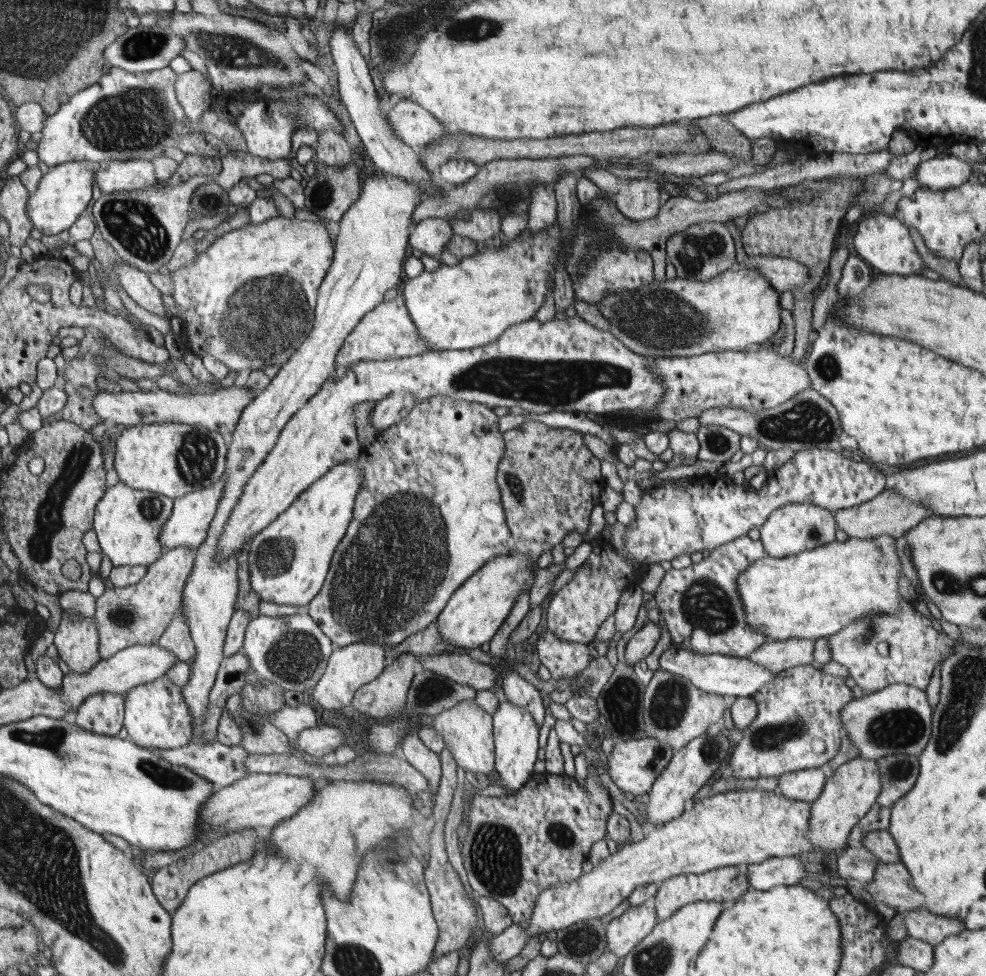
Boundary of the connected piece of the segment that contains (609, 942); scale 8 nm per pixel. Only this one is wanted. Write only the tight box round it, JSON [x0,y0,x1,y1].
[606,900,659,959]

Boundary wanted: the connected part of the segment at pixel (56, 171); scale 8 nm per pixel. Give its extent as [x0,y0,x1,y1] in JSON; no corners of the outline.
[26,161,95,236]

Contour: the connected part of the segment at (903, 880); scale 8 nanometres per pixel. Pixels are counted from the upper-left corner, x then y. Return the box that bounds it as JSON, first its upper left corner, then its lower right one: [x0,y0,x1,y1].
[865,863,924,912]

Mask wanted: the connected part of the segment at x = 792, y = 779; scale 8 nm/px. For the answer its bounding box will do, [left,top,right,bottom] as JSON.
[777,767,827,803]

